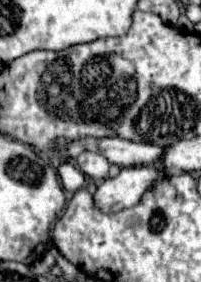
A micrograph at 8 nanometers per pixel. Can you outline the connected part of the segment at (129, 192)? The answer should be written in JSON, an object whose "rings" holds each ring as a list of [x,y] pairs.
{"rings":[[[153,165],[121,169],[117,177],[107,177],[97,187],[93,193],[95,207],[105,213],[117,213],[121,209],[133,207],[139,203],[141,195],[153,187],[159,175],[161,171],[157,171]]]}

